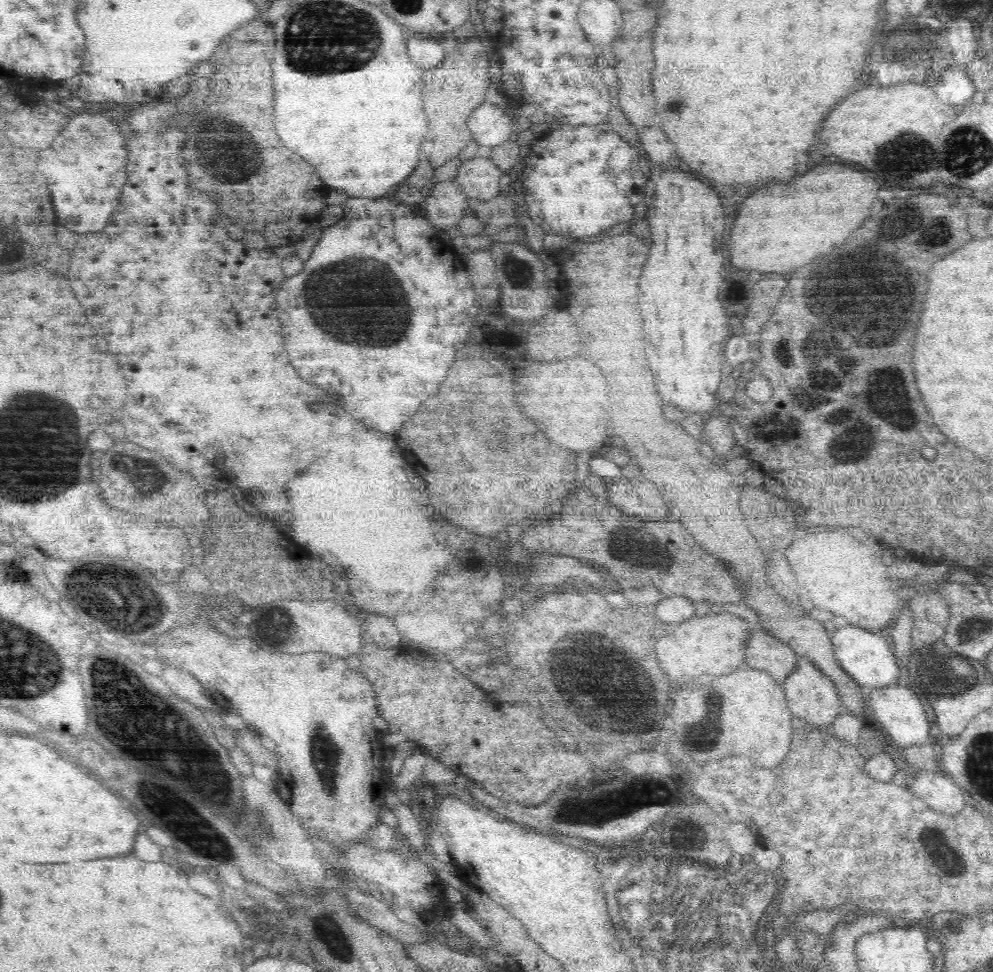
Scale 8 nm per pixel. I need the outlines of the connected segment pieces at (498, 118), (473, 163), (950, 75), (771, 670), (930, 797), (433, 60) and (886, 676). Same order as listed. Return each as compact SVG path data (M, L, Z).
M484 102L473 111L466 124L478 145L493 147L511 144L517 128L505 108Z
M475 156L462 162L454 180L458 181L458 186L464 191L465 196L474 203L500 195L502 175L490 157L486 159Z
M962 66L948 68L940 76L940 80L932 84L932 89L946 104L962 104L962 102L969 104L974 92L977 91Z
M766 632L750 634L744 660L750 668L764 670L774 681L782 685L785 678L797 667L798 655L784 642Z
M920 771L910 788L918 799L922 799L932 812L960 812L960 804L950 804L960 796L960 786L944 772Z
M411 32L407 36L407 53L413 63L420 66L423 70L430 70L444 60L445 52L440 46L437 37L428 36L428 38L424 38L424 36L410 36L410 34L414 33Z
M844 626L832 638L834 656L840 665L864 690L882 688L897 683L900 669L896 666L896 659L890 652L889 638L874 636L872 632L858 628L858 626Z

